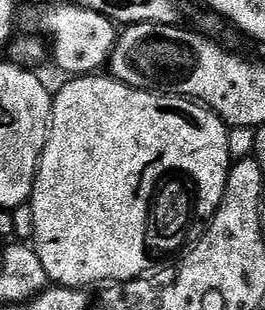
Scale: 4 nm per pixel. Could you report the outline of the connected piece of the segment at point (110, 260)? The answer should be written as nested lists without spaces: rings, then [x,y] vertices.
[[[90,74],[66,79],[61,89],[56,89],[53,97],[53,120],[49,124],[49,137],[37,167],[37,181],[33,187],[33,194],[29,201],[31,210],[35,214],[35,234],[33,240],[39,258],[43,262],[43,270],[47,270],[50,281],[62,288],[83,288],[90,286],[105,286],[110,282],[134,280],[144,272],[150,271],[150,257],[145,247],[145,227],[149,217],[149,202],[153,198],[163,178],[170,174],[184,174],[191,181],[195,189],[195,212],[202,221],[208,222],[219,210],[225,200],[225,187],[229,181],[231,157],[229,154],[229,128],[224,120],[220,120],[210,108],[199,104],[195,100],[187,100],[184,96],[166,96],[156,92],[148,92],[142,88],[132,88],[121,80],[114,80],[109,74]]]

